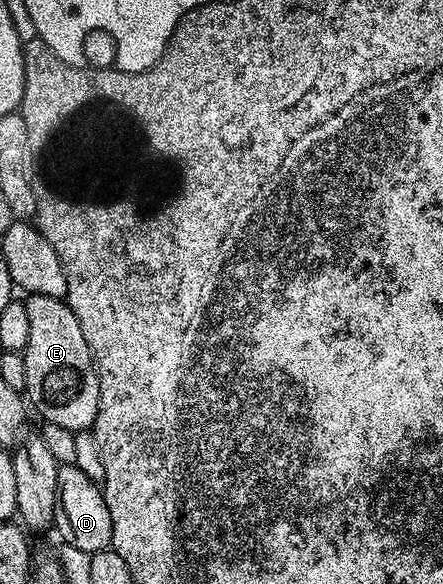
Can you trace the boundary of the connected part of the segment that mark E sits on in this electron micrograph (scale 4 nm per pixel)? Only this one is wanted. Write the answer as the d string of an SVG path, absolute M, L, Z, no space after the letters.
M33 294L26 299L26 304L29 344L21 353L27 381L25 394L34 413L36 410L47 424L57 424L74 432L90 431L95 425L99 407L99 376L77 316L73 316L62 298Z

